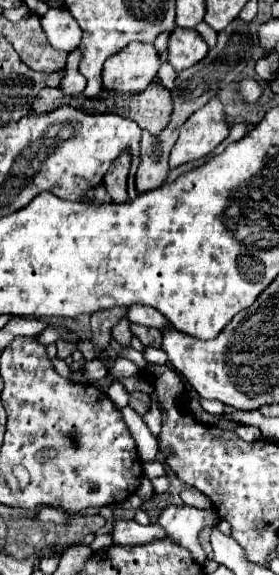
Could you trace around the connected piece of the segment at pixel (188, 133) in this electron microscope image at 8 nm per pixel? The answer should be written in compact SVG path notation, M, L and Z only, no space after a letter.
M213 97L181 127L181 135L171 151L169 165L177 167L181 163L209 155L227 135L229 123L225 119L225 107L219 97Z

